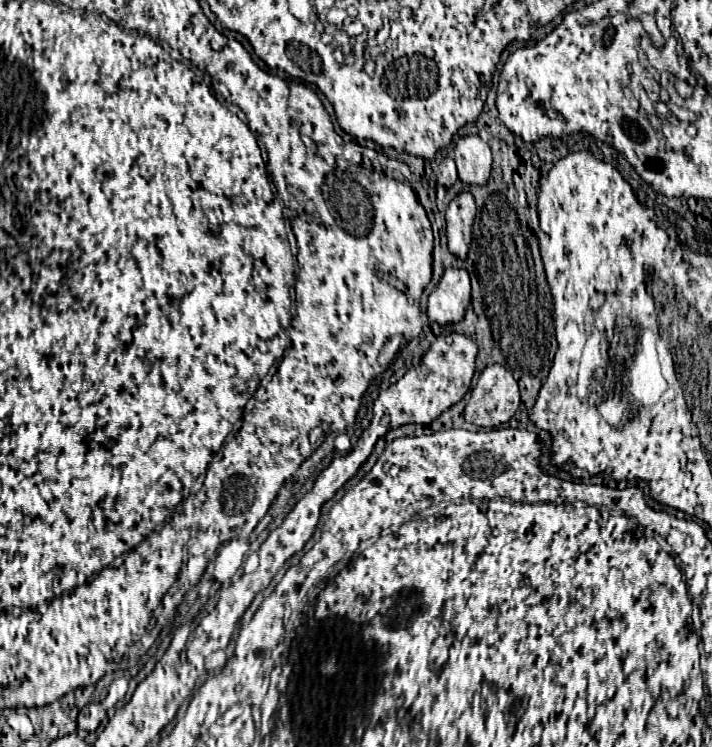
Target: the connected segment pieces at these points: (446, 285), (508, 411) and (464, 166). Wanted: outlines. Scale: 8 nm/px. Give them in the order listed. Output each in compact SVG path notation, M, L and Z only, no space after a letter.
M445 269L439 285L429 295L429 321L439 325L457 323L463 319L471 299L471 283L465 269Z
M491 365L483 369L471 391L471 399L465 407L465 421L491 429L507 423L519 409L519 403L519 387L513 375L501 365Z
M479 135L461 137L455 143L455 163L457 163L459 179L463 183L485 185L492 170L491 149Z

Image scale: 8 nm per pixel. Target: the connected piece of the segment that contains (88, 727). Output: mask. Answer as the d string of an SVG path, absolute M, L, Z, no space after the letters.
M89 703L79 711L77 725L81 731L95 731L101 725L101 721L105 721L105 719L107 719L107 713L105 713L103 705L101 703Z

